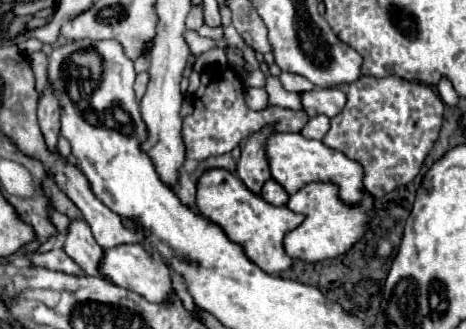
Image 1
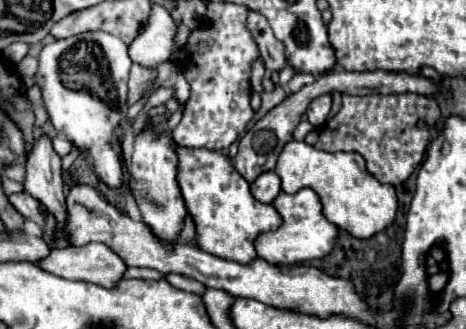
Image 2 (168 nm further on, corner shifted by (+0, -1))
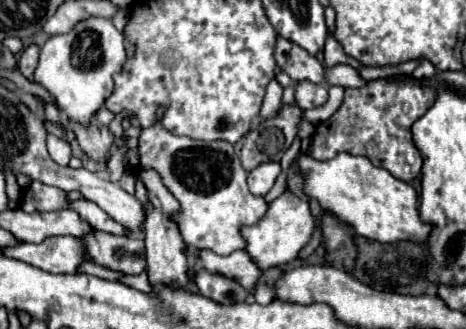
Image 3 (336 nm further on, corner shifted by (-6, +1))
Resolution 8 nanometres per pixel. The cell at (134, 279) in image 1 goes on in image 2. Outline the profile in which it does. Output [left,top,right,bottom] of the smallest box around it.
[38,243,126,287]

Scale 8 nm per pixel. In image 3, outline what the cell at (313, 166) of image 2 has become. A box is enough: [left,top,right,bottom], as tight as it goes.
[300,153,432,243]

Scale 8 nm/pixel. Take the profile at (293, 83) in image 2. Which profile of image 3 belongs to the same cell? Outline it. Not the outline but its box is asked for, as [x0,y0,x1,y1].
[326,65,366,87]

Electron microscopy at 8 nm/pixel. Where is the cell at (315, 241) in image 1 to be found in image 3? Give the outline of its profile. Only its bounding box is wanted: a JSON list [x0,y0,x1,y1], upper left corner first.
[240,189,316,269]

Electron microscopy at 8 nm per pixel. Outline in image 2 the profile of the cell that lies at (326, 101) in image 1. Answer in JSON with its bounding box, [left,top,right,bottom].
[308,95,332,127]

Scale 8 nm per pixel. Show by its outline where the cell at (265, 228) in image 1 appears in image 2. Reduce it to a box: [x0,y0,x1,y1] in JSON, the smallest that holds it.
[176,147,282,263]

